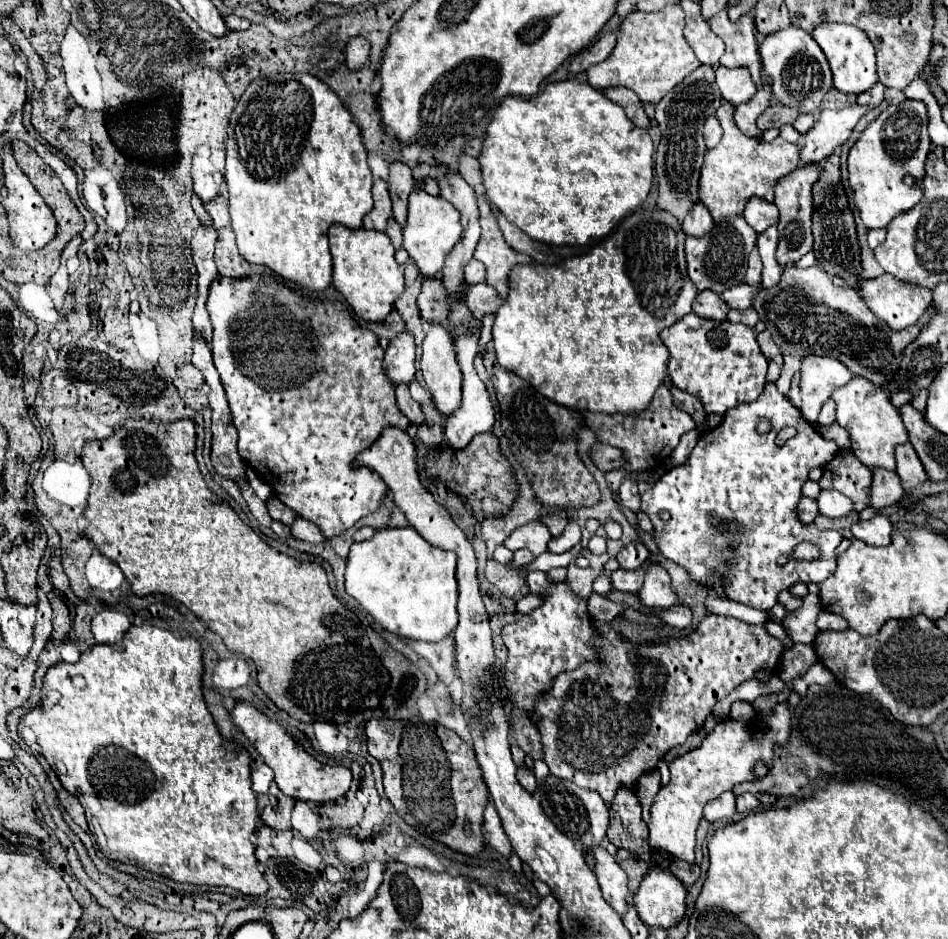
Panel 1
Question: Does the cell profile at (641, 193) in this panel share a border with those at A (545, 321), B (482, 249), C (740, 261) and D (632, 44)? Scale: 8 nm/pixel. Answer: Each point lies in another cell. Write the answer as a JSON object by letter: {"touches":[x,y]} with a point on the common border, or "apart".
{"A":{"touches":[618,225]},"B":{"touches":[488,201]},"C":"apart","D":{"touches":[593,86]}}

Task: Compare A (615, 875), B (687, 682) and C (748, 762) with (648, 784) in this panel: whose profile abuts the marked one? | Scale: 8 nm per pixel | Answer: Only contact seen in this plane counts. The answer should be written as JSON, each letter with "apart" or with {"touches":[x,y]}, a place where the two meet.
{"A":"apart","B":{"touches":[642,775]},"C":{"touches":[652,803]}}

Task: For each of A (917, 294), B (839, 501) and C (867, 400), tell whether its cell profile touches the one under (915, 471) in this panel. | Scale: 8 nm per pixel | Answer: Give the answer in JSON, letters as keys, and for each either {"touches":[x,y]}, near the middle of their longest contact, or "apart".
{"A":"apart","B":"apart","C":{"touches":[894,453]}}

